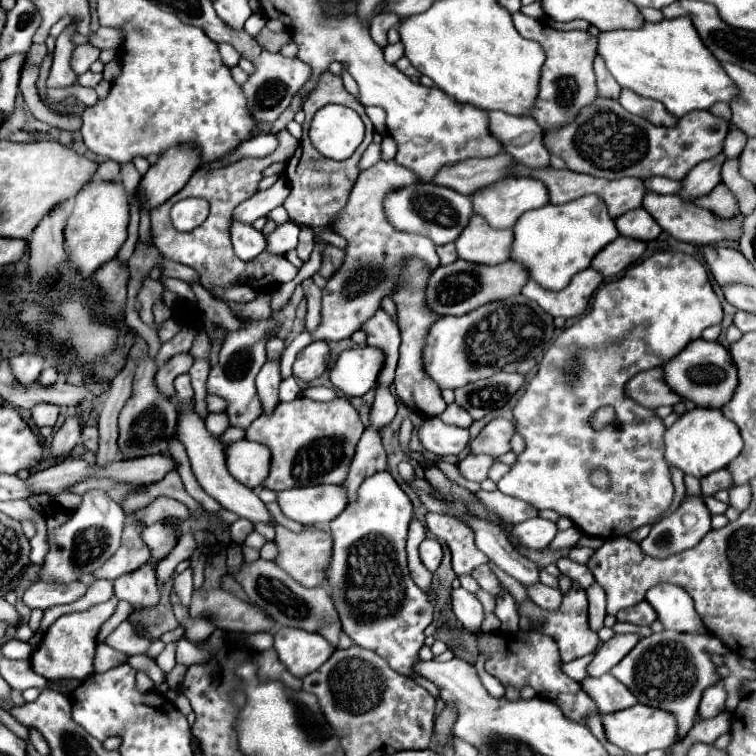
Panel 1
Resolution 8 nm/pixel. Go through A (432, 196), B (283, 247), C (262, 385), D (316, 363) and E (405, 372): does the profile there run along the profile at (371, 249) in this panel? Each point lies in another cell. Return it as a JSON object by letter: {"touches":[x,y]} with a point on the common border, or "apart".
{"A":{"touches":[398,228]},"B":"apart","C":{"touches":[280,369]},"D":{"touches":[301,350]},"E":{"touches":[404,266]}}

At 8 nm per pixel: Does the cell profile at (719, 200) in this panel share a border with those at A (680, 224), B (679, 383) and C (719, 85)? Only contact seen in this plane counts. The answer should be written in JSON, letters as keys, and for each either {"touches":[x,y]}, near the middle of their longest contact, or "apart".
{"A":{"touches":[712,212]},"B":"apart","C":"apart"}

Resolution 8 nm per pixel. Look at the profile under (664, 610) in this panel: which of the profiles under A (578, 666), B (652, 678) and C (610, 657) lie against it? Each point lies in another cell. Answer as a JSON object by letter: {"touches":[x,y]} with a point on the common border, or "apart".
{"A":"apart","B":{"touches":[685,632]},"C":"apart"}

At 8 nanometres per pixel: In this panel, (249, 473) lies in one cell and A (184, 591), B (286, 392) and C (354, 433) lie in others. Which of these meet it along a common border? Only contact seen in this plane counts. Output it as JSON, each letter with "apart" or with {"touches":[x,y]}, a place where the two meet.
{"A":"apart","B":"apart","C":{"touches":[270,453]}}

